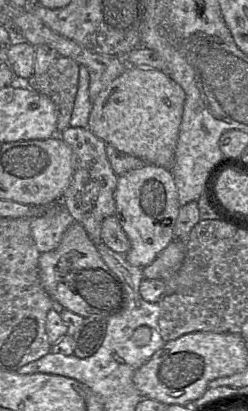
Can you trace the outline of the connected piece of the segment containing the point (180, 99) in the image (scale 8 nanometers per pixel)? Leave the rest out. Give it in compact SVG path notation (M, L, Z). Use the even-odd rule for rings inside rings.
M128 66L92 102L88 129L106 144L147 164L171 169L185 102L183 88L166 72Z

